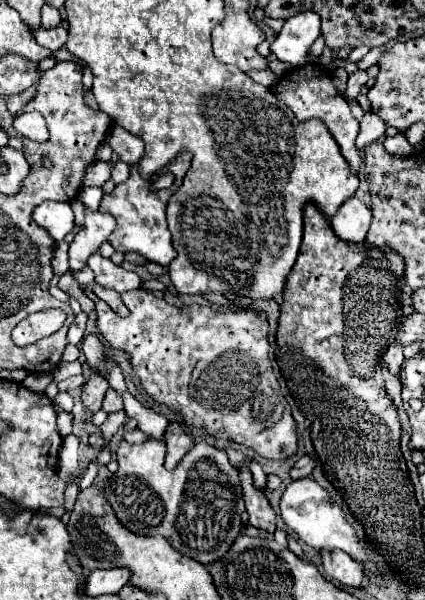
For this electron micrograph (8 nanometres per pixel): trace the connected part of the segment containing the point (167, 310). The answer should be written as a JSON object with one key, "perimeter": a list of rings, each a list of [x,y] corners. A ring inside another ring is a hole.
{"perimeter":[[[82,285],[82,291],[96,303],[96,331],[98,335],[110,343],[110,347],[126,351],[130,355],[130,363],[136,371],[136,375],[142,381],[144,391],[156,401],[166,403],[168,407],[176,405],[176,409],[182,413],[186,427],[182,429],[180,423],[170,423],[166,431],[166,467],[174,469],[178,461],[188,453],[192,447],[192,437],[188,437],[188,431],[202,429],[208,435],[222,437],[224,431],[230,431],[230,439],[236,443],[244,443],[252,451],[260,453],[260,457],[266,459],[286,459],[292,457],[298,449],[298,425],[290,413],[290,405],[284,399],[280,391],[280,383],[272,371],[270,359],[268,359],[268,321],[262,311],[252,309],[212,309],[212,307],[200,307],[190,305],[186,309],[178,309],[174,305],[168,305],[164,299],[152,295],[150,291],[136,289],[122,293],[122,301],[128,307],[130,315],[126,319],[120,319],[102,299],[98,299],[86,285]]]}

